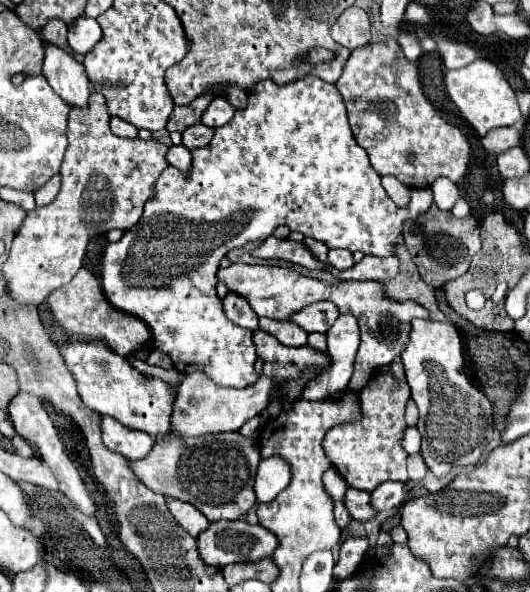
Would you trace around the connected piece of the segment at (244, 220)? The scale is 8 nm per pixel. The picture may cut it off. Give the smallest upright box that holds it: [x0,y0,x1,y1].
[101,76,433,388]

